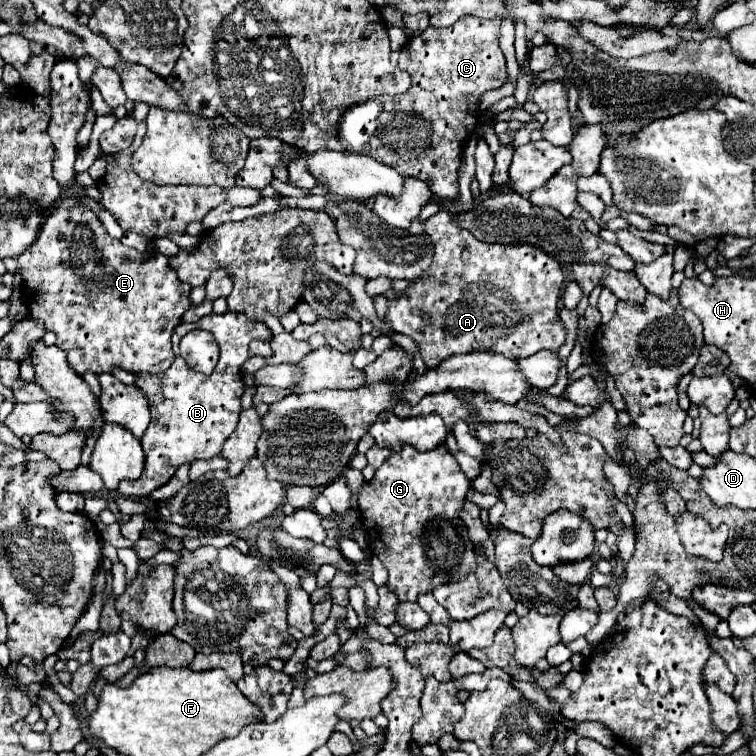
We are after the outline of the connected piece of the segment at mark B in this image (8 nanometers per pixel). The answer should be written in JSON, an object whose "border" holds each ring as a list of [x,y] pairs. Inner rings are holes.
{"border":[[[225,312],[223,316],[209,314],[197,320],[195,324],[179,324],[173,332],[173,352],[175,360],[167,372],[161,374],[139,374],[137,388],[145,392],[151,406],[151,426],[141,438],[141,446],[145,452],[145,470],[137,480],[123,480],[117,488],[117,494],[123,498],[147,498],[153,490],[163,486],[175,470],[199,458],[213,458],[221,452],[225,440],[235,430],[241,412],[241,394],[245,390],[245,382],[241,378],[241,364],[247,360],[247,346],[253,338],[267,340],[271,330],[265,324],[255,324],[247,320],[243,314]],[[191,330],[209,330],[215,334],[219,344],[219,362],[213,374],[201,374],[187,366],[183,356],[179,354],[179,340]]]}

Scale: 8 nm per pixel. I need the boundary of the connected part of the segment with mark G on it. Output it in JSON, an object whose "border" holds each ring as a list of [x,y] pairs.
{"border":[[[404,444],[401,452],[393,452],[393,456],[383,462],[371,482],[363,484],[359,510],[363,530],[367,530],[369,536],[369,554],[385,564],[389,570],[387,586],[401,602],[417,602],[421,594],[429,594],[443,584],[455,584],[475,572],[475,546],[469,536],[463,534],[465,528],[459,518],[467,490],[469,480],[459,470],[457,460],[443,446],[429,452],[417,452],[413,446]]]}

